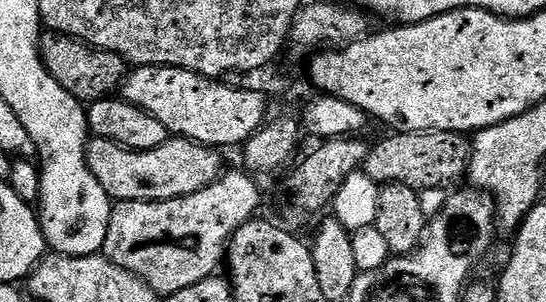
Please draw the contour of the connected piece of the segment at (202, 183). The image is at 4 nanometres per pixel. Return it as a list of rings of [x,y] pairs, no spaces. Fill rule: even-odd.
[[[171,138],[156,150],[132,150],[111,140],[91,139],[86,145],[86,161],[96,174],[96,182],[104,186],[111,201],[171,200],[204,190],[216,182],[224,171],[221,151],[197,144],[195,140]]]

